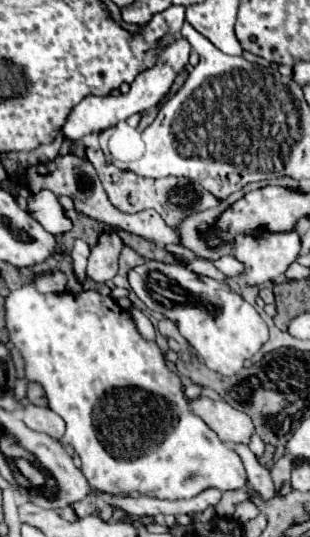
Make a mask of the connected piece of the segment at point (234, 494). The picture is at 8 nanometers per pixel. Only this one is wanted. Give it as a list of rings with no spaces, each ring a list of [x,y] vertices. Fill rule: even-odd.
[[[239,489],[234,491],[225,491],[222,493],[222,498],[215,506],[216,513],[219,516],[232,515],[235,506],[245,500],[248,500],[252,495],[246,489]]]

